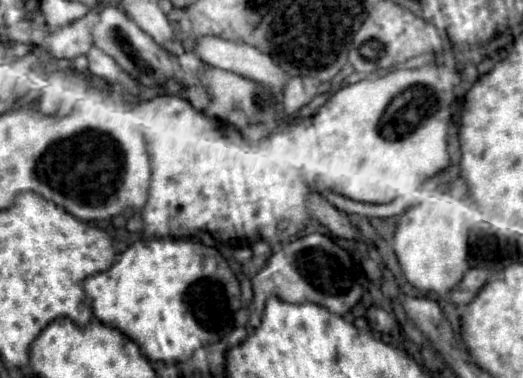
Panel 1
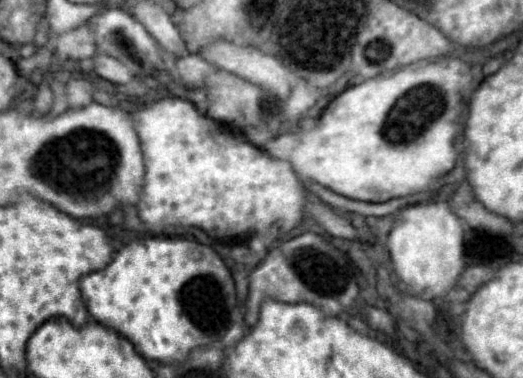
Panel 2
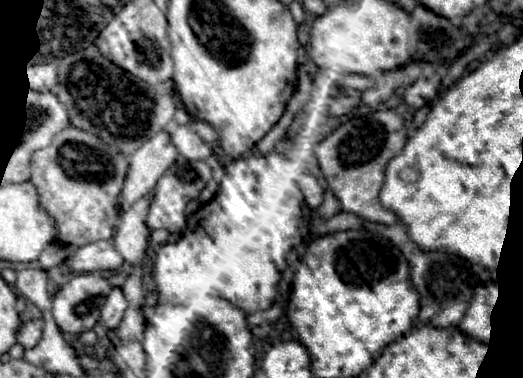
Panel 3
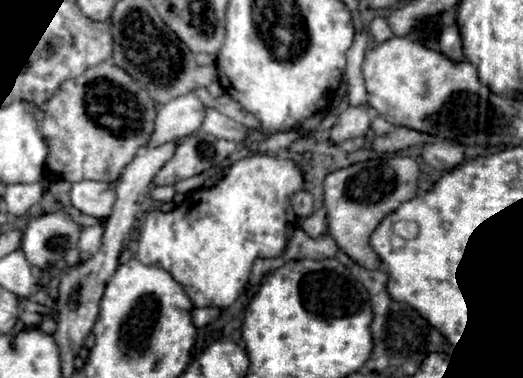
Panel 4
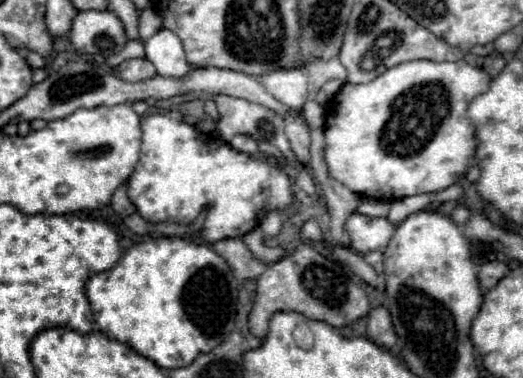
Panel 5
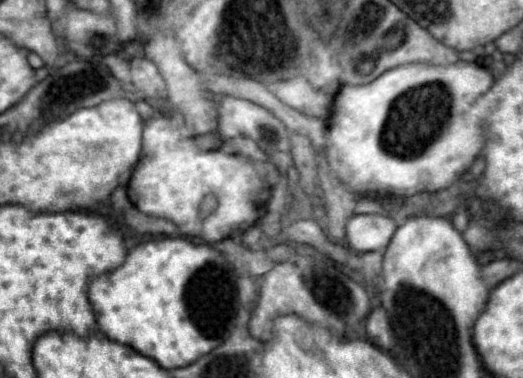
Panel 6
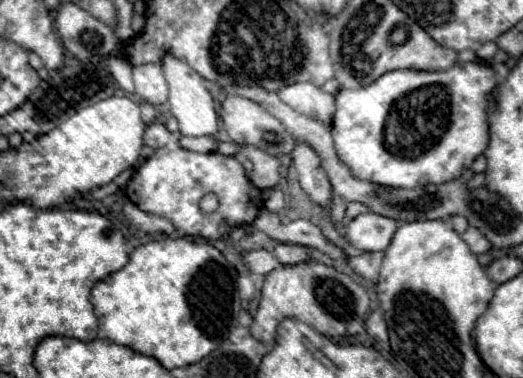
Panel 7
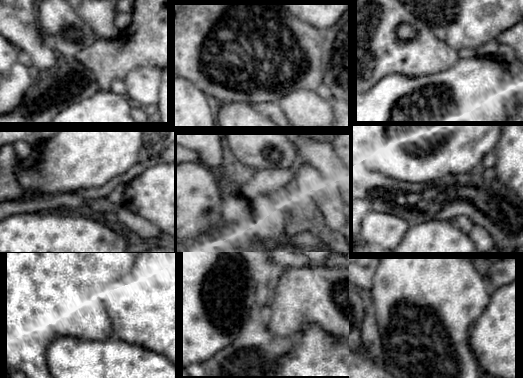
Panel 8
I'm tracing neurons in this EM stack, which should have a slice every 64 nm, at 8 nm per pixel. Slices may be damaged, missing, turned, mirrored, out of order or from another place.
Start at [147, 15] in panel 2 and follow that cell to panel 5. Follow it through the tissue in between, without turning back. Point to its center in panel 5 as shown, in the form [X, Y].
[164, 49]

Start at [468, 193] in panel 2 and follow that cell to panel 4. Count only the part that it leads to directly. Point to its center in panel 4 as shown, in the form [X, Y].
[380, 28]

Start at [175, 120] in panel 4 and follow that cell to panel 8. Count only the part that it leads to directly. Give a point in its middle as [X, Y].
[313, 116]

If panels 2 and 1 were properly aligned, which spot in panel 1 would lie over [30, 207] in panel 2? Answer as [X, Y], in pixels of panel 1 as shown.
[35, 209]

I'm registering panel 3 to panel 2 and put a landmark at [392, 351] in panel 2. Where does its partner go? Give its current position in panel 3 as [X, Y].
[449, 90]

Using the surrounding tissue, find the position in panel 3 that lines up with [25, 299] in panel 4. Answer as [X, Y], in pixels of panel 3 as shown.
[72, 376]

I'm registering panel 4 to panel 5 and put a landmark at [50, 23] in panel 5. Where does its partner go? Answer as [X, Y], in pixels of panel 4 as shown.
[10, 284]

